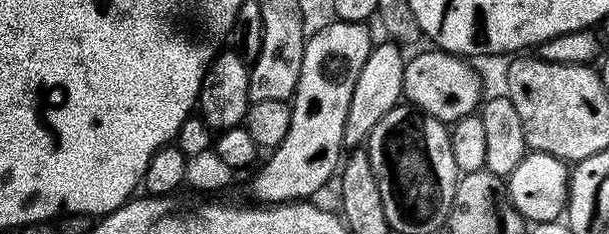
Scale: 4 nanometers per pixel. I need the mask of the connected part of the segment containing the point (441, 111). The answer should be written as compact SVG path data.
M431 51L420 52L413 60L407 61L403 95L409 105L451 126L479 109L485 95L484 88L480 85L479 74L468 65L471 63L465 57L454 56L451 52Z

